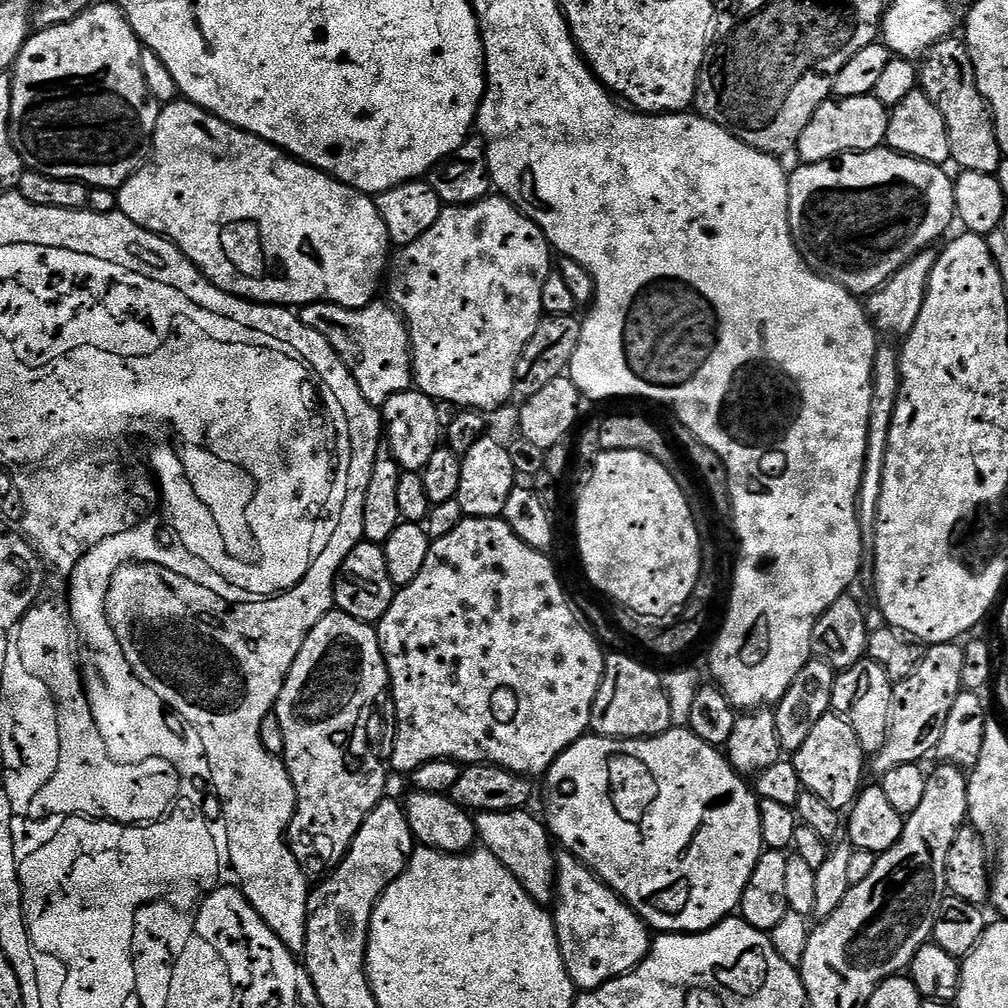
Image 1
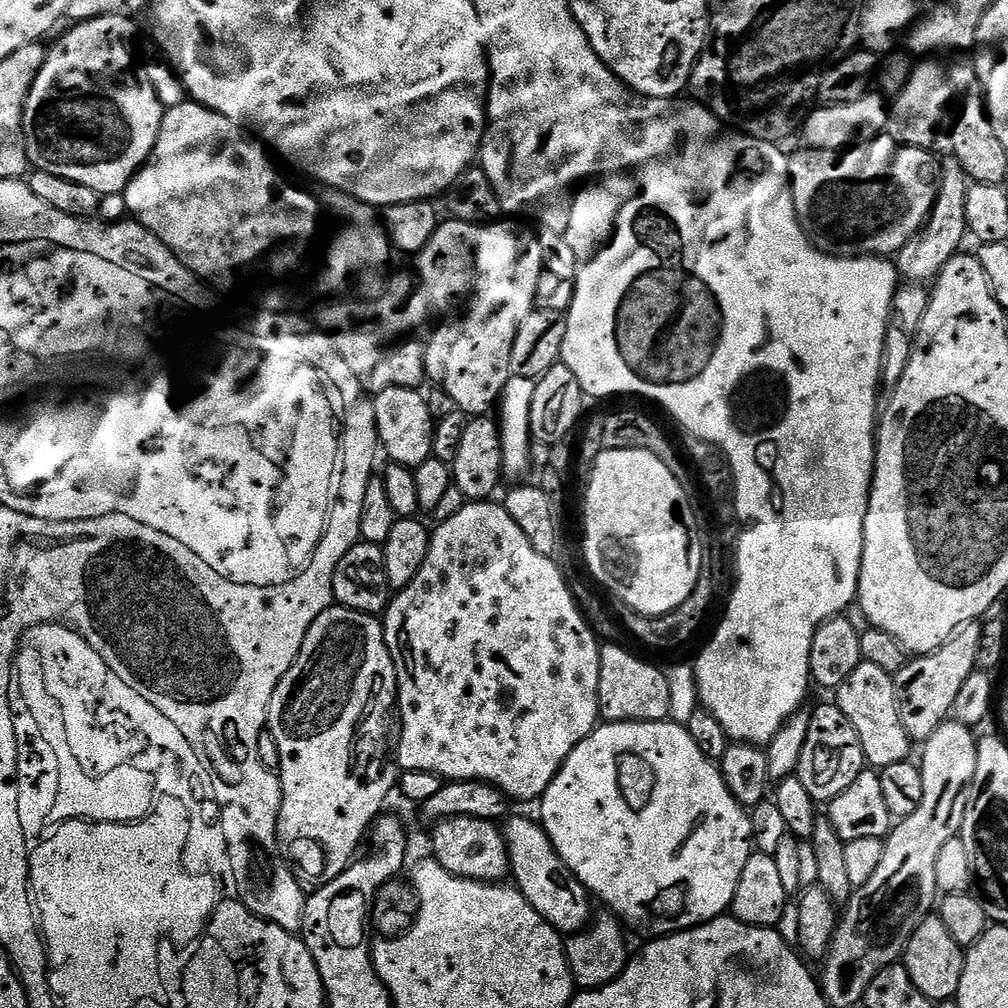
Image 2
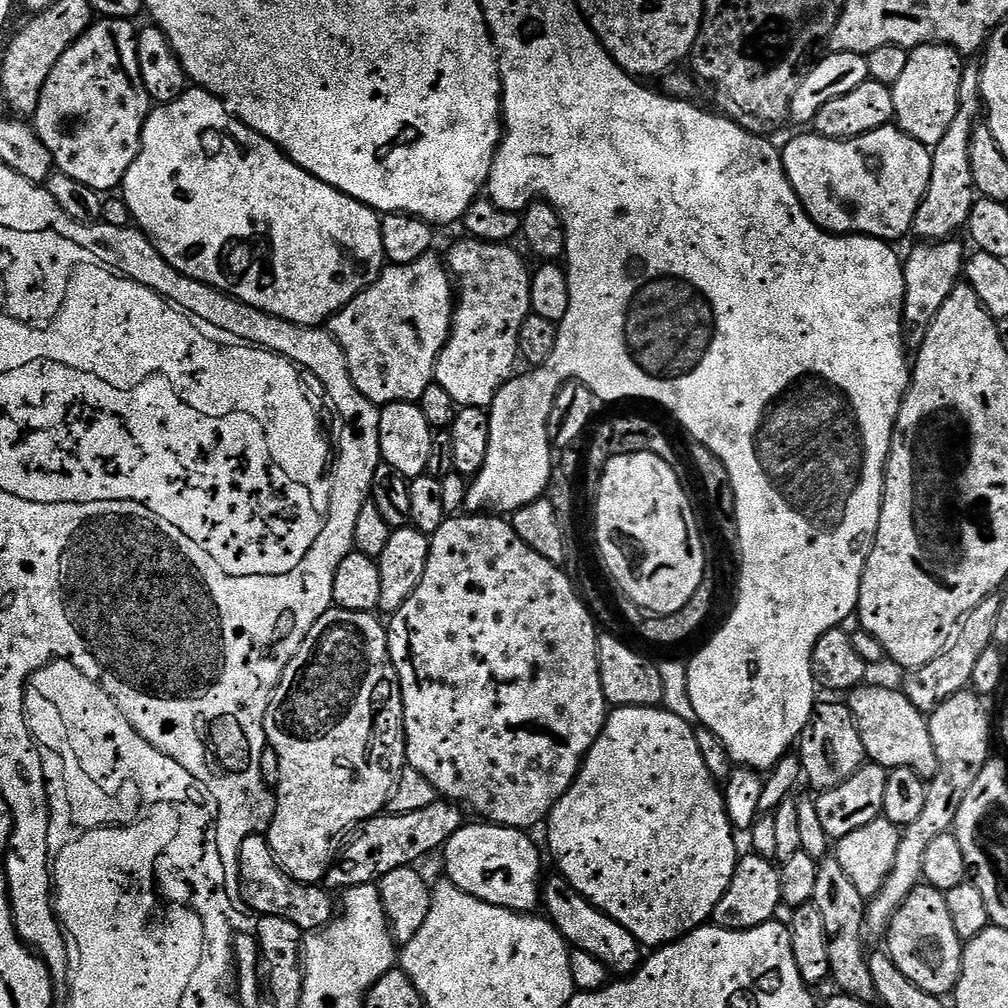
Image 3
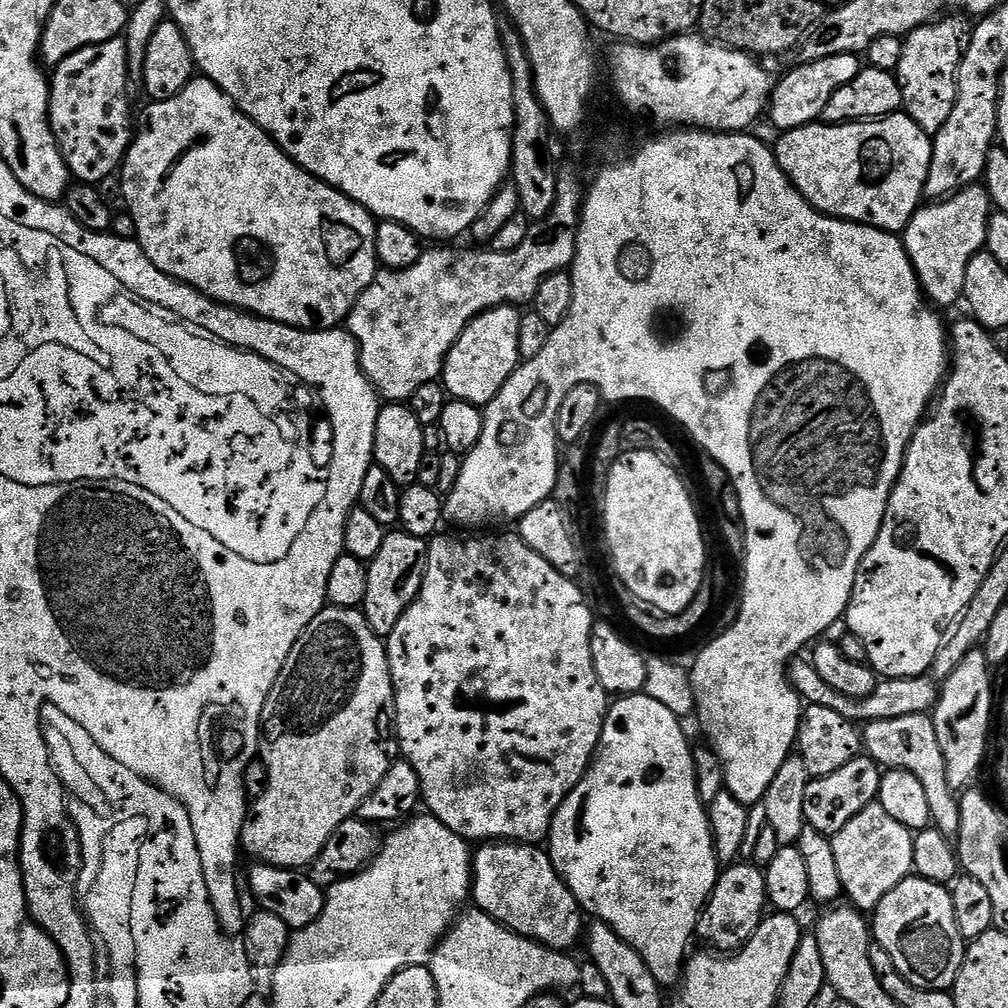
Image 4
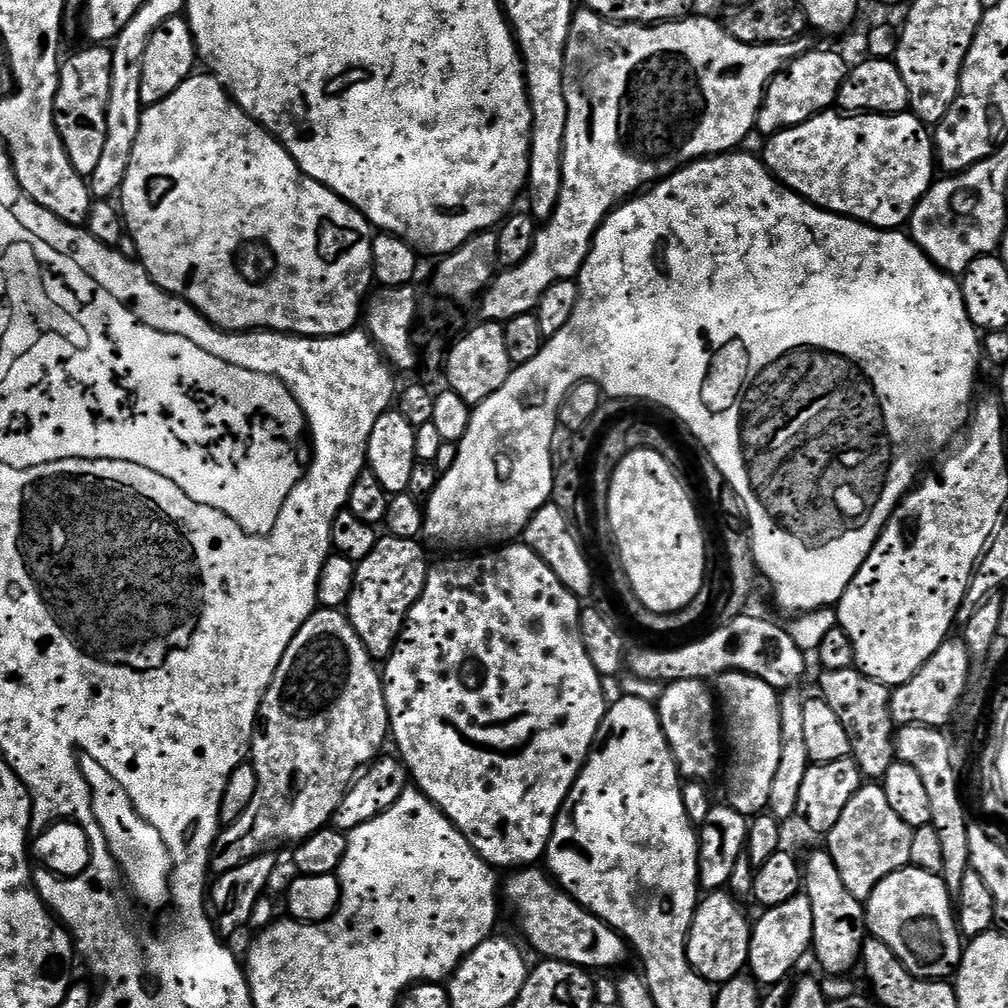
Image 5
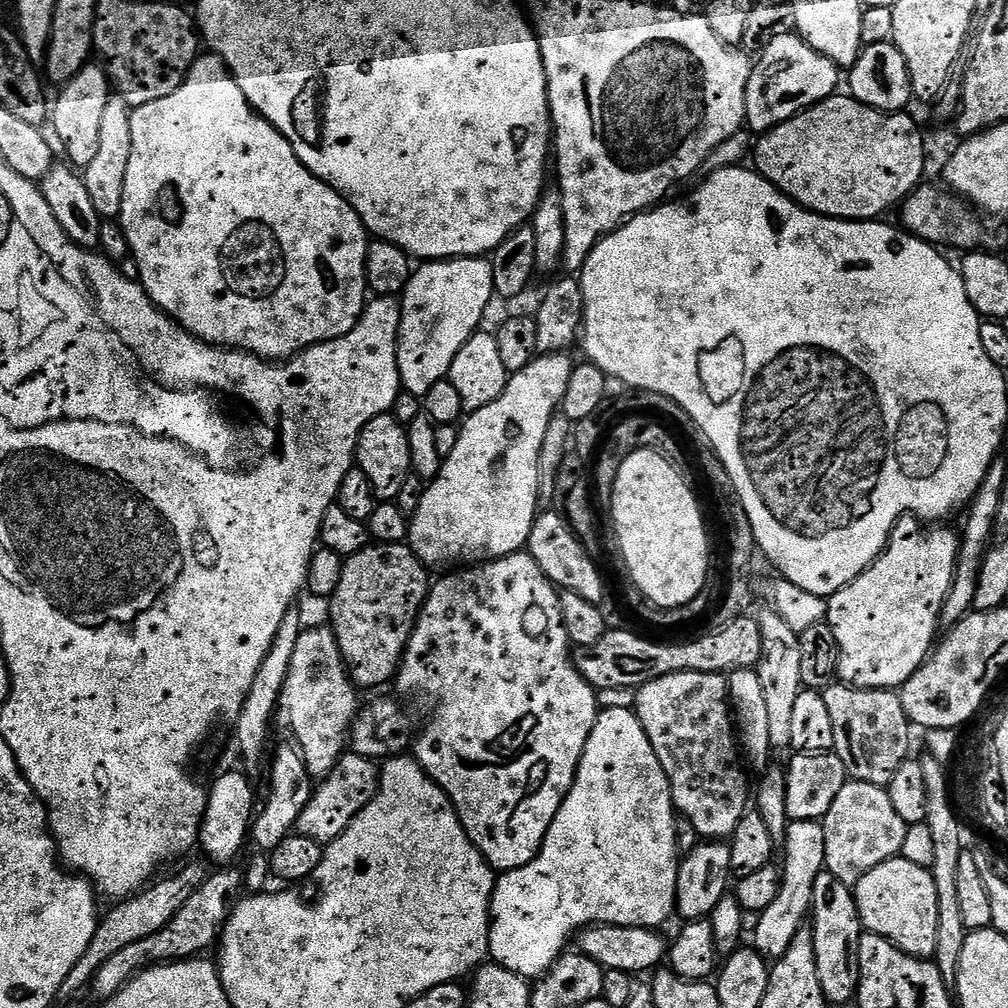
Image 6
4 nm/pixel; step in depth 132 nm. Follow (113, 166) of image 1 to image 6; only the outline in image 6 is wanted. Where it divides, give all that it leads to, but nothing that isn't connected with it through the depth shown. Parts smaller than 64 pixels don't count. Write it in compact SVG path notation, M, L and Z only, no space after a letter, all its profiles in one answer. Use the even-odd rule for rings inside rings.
M89 63L71 82L59 89L60 97L55 97L50 108L50 128L56 131L64 152L77 169L83 170L94 162L98 155L98 146L102 143L102 113L106 111L106 102L110 95L108 73L99 63Z

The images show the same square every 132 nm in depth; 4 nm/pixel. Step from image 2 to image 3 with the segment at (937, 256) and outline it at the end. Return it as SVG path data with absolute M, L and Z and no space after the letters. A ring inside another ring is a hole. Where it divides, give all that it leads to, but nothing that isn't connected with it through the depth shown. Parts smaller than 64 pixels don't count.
M965 67L962 74L962 86L958 90L958 114L954 114L954 122L950 122L950 130L946 130L942 142L931 149L932 169L930 170L930 186L924 195L924 201L918 206L918 214L914 214L911 235L920 242L951 240L956 231L963 229L970 218L970 210L976 204L978 193L974 186L974 174L970 171L970 140L972 132L978 127L982 116L982 97L980 82L982 72L979 67Z

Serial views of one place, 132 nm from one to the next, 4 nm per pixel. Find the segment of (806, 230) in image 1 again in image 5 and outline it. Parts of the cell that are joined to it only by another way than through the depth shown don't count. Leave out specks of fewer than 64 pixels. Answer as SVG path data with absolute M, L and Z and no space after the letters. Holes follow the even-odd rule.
M840 110L820 112L798 126L771 133L762 159L772 175L803 200L827 212L885 230L903 229L911 221L918 202L934 183L932 168L937 167L933 133L929 125L923 124L911 111L891 114L845 114Z

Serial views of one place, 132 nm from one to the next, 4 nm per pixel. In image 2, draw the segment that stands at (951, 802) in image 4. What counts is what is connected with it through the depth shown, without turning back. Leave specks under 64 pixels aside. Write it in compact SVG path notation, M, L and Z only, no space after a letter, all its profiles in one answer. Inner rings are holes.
M861 662L854 674L850 674L850 678L846 678L846 682L842 682L842 686L835 689L834 703L840 707L842 714L846 714L846 718L850 718L850 726L854 726L862 742L865 761L873 769L894 766L911 757L914 741L908 735L906 726L902 726L900 699L896 696L893 673Z

